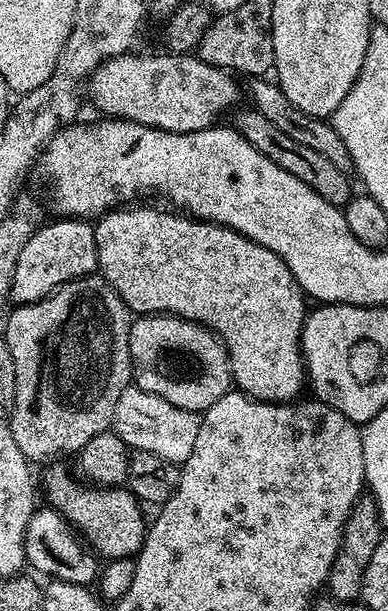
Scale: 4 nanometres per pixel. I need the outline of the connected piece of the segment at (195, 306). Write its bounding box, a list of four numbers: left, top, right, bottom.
[94,203,309,401]

